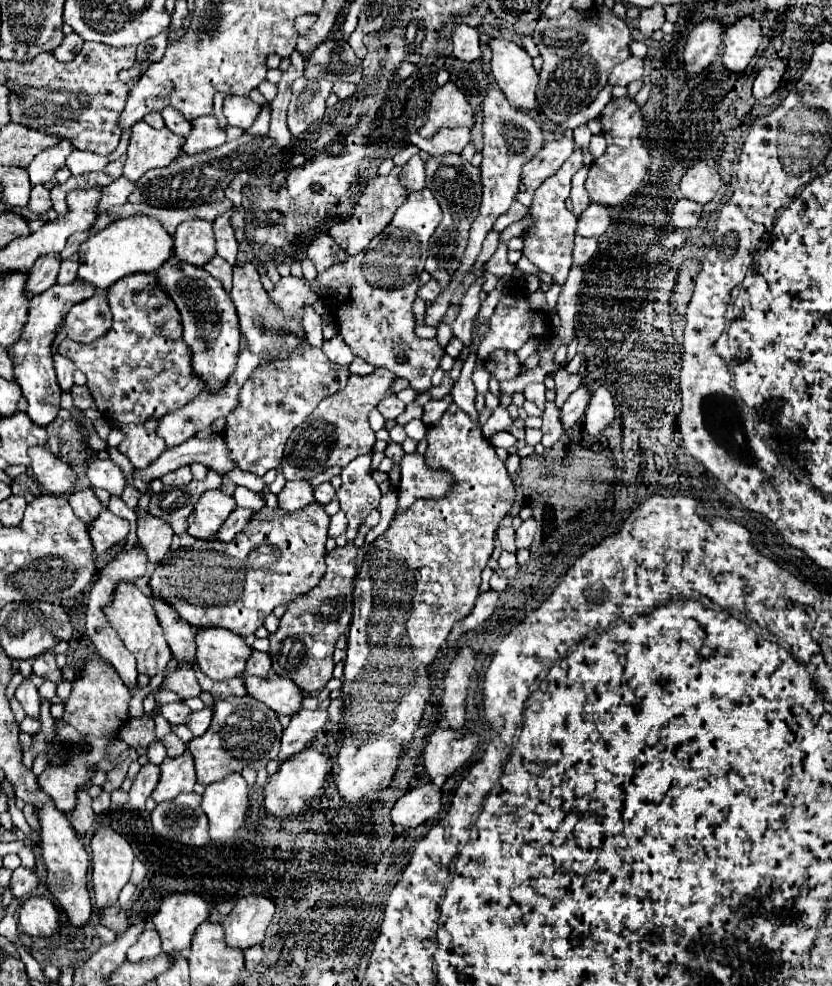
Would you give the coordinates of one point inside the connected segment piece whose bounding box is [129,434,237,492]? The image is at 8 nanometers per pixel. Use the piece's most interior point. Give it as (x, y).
(213, 452)

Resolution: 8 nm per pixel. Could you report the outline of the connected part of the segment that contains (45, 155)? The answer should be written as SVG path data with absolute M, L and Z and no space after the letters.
M61 138L57 146L39 152L31 160L31 164L25 168L29 172L29 176L31 176L31 186L53 182L57 170L61 170L65 166L65 160L69 158L69 154L73 150L75 150L73 140L71 138Z

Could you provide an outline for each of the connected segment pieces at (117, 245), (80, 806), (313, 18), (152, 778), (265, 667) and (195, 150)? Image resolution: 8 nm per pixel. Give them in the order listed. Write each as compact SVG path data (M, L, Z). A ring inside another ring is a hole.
M141 214L115 220L81 244L79 278L83 282L93 284L97 290L107 290L123 276L137 272L155 272L169 260L171 250L173 250L173 236L169 236L157 220Z
M81 790L77 794L77 808L69 816L69 822L71 822L71 826L75 828L75 832L79 836L89 836L93 832L95 812L91 808L91 796L85 790Z
M303 14L303 16L297 16L297 20L295 20L295 30L297 30L297 34L303 36L315 22L317 22L317 14Z
M145 764L141 766L139 774L133 780L133 786L129 790L129 804L135 810L145 810L145 800L151 796L151 792L155 790L157 782L159 782L161 770L155 764Z
M253 650L251 656L247 658L245 672L253 674L253 676L259 676L259 678L265 678L269 674L269 670L271 670L271 658L269 658L269 654Z
M201 116L191 122L191 132L181 146L183 154L199 154L217 148L225 142L225 130L217 128L215 116Z

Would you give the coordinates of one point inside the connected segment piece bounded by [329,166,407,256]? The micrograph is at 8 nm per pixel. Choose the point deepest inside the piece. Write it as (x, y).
(383, 195)

